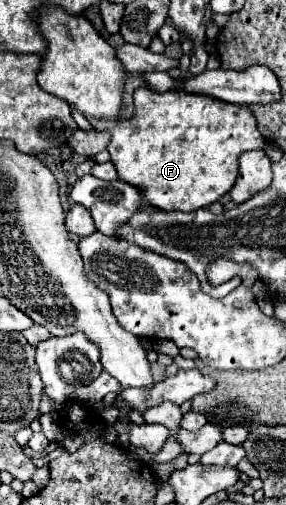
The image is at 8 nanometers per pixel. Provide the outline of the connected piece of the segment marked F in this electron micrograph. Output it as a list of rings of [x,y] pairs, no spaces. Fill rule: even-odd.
[[[140,86],[134,92],[134,114],[128,120],[112,122],[111,120],[88,118],[92,127],[110,134],[108,152],[118,170],[118,178],[144,190],[146,200],[160,210],[180,210],[194,212],[206,208],[220,200],[236,182],[238,176],[238,156],[246,150],[260,150],[266,144],[266,138],[258,130],[256,116],[248,106],[228,104],[212,96],[190,94],[182,88],[166,90],[164,94]]]

